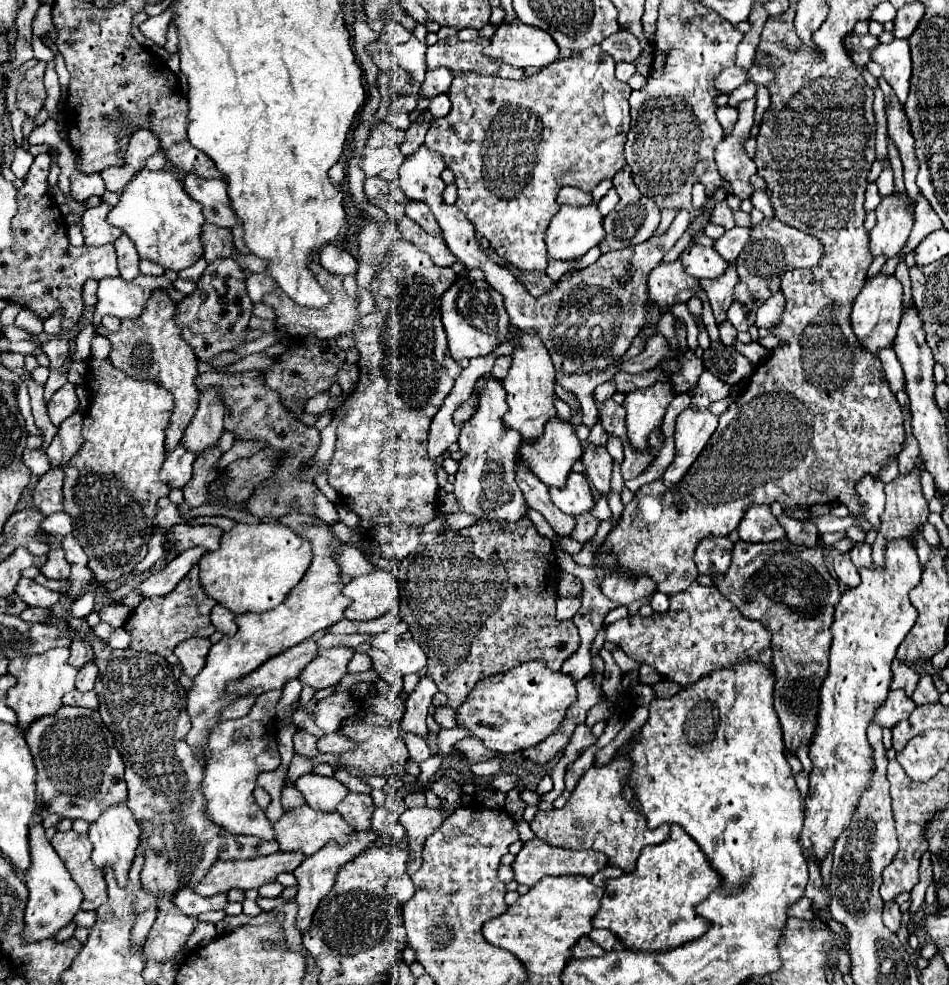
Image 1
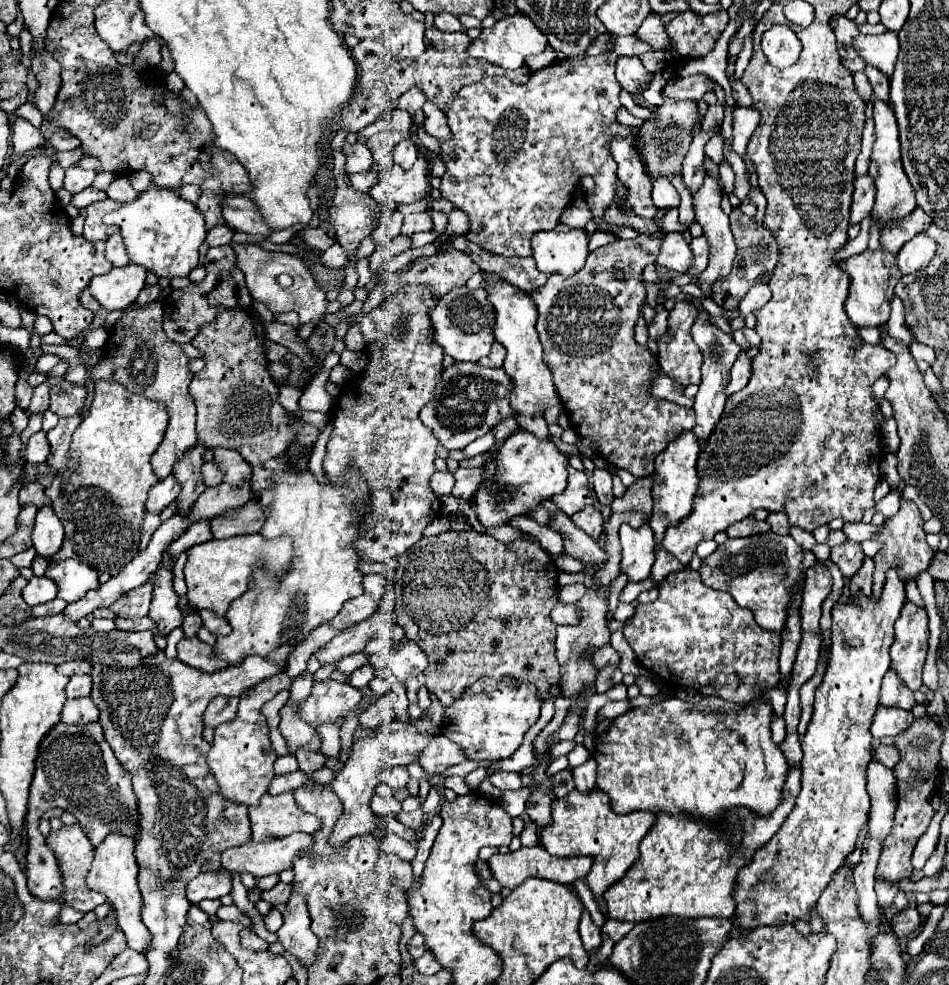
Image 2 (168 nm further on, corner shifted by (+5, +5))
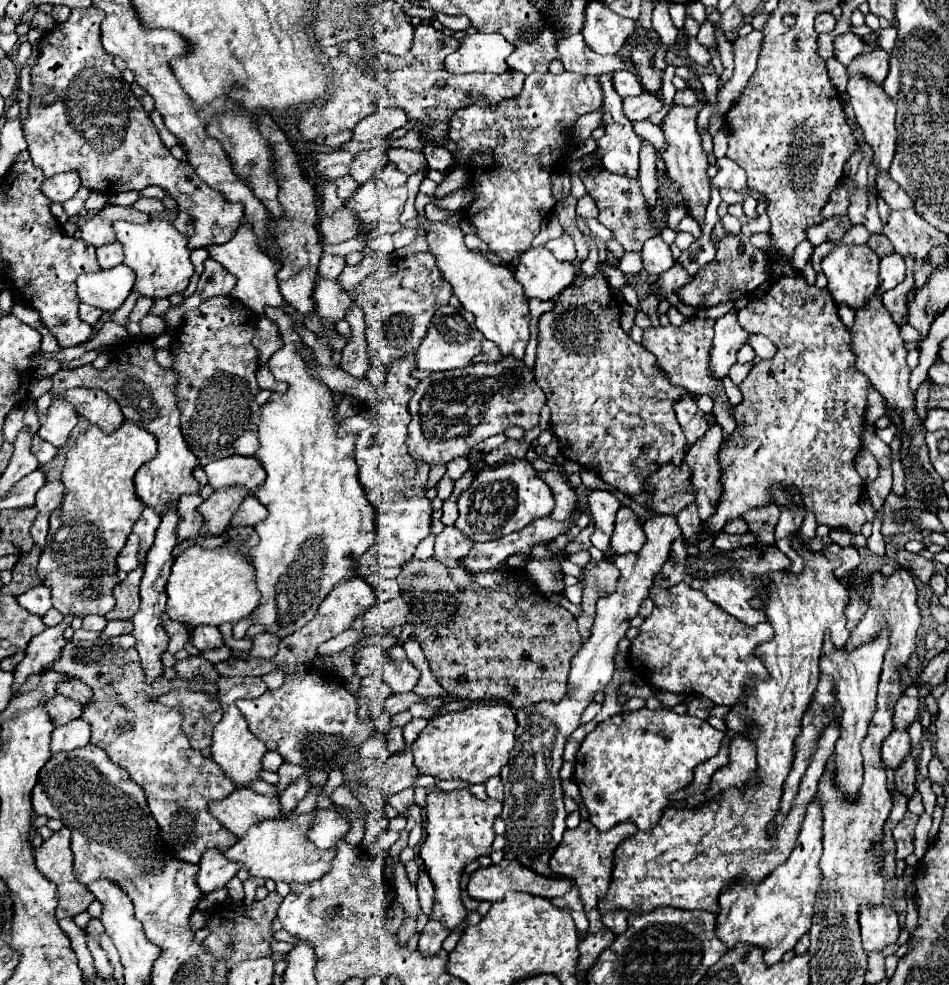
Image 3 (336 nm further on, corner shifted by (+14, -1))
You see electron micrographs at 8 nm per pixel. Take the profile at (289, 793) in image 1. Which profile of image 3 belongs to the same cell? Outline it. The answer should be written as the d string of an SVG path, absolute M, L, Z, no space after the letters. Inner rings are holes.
M269 751L269 753L263 757L263 769L265 769L265 771L277 771L277 769L281 767L281 763L283 763L283 757L281 757L279 753Z

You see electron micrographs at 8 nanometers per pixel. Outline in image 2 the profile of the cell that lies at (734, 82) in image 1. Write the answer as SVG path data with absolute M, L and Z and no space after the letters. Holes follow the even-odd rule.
M706 75L676 77L672 83L664 85L664 95L676 101L700 101L706 91L712 91L712 81Z

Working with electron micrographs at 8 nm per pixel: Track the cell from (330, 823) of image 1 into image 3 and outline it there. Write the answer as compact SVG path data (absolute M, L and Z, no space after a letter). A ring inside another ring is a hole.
M235 789L227 799L209 803L209 811L239 839L243 839L255 823L281 819L279 799L259 795L253 789Z

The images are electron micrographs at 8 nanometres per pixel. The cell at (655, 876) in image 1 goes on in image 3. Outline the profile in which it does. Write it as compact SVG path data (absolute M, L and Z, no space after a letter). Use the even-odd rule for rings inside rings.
M795 539L793 547L805 559L805 569L801 575L793 573L775 573L771 575L771 593L769 599L753 599L753 607L765 607L765 615L775 629L775 637L769 643L763 643L755 649L755 655L763 659L769 669L769 679L759 681L749 687L743 699L731 707L725 717L727 737L723 739L721 751L695 767L695 779L689 789L675 795L683 799L689 793L707 791L709 777L723 765L727 765L729 741L745 733L757 745L757 763L759 763L759 785L749 785L745 791L723 791L717 799L707 801L693 809L667 807L659 823L649 831L637 831L627 837L615 851L615 869L611 887L605 899L599 905L601 913L627 911L631 915L643 915L659 907L677 907L677 909L703 909L709 913L719 911L719 891L739 877L763 879L779 863L787 859L797 839L805 807L817 793L817 783L825 771L827 759L833 755L833 745L839 739L839 725L831 723L811 759L807 773L801 779L799 793L793 801L793 809L785 819L779 833L769 837L767 825L779 811L779 801L783 793L783 781L787 779L793 763L793 741L801 733L801 717L805 715L817 681L819 681L819 657L823 647L825 631L831 631L831 641L835 647L843 647L849 639L845 627L845 605L847 589L833 575L833 563L823 555L809 553L807 547ZM811 601L811 603L809 603ZM797 651L797 653L795 653ZM787 671L787 673L785 673ZM779 677L779 681L777 681ZM787 681L787 683L785 683ZM753 721L755 727L747 727Z

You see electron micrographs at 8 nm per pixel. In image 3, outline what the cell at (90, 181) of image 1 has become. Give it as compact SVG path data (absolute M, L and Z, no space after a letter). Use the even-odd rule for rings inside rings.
M75 171L53 175L41 185L41 191L55 203L65 203L77 193L77 189L79 189L79 175Z

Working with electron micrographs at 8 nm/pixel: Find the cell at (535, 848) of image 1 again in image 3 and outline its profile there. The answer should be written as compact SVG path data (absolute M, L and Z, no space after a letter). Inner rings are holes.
M503 859L499 865L479 867L477 871L473 871L471 879L469 879L469 885L467 885L467 891L477 901L495 903L495 901L501 901L507 891L523 891L523 893L531 893L531 895L541 895L541 897L553 899L553 897L561 897L567 891L571 891L571 887L573 887L573 879L569 879L569 877L537 875L537 871L529 871L529 867L521 867L521 863L517 863L517 861Z

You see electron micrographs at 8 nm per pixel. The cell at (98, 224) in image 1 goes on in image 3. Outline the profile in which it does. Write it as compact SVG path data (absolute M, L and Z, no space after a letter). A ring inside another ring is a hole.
M107 205L101 211L97 211L93 217L89 217L81 227L81 239L93 247L101 247L115 241L115 231L111 227L113 221L125 219L133 223L145 223L149 215L137 211L135 207L119 207L119 205Z

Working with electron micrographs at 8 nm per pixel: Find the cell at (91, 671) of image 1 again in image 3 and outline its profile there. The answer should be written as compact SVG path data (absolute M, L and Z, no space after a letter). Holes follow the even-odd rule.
M57 693L53 699L47 701L47 713L51 715L55 725L65 725L71 719L81 717L81 703L73 703L73 699Z

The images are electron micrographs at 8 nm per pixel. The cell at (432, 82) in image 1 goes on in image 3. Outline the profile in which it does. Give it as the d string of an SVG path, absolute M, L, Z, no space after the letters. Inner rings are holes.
M401 107L381 109L357 123L357 127L353 129L353 141L371 141L381 135L389 135L391 131L403 127L405 123L407 115L405 111L401 111Z

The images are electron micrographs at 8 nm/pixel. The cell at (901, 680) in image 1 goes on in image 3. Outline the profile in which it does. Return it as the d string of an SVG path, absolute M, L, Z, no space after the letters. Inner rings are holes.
M903 695L895 703L895 727L897 729L907 729L913 723L913 719L915 719L917 709L919 709L919 699Z

